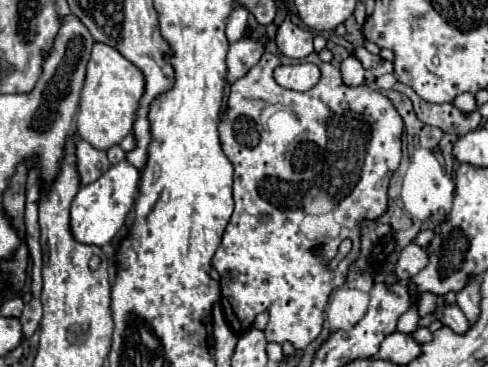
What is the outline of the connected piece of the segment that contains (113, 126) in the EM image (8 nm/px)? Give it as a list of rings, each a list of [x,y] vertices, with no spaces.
[[[95,43],[89,65],[87,65],[87,79],[81,93],[79,113],[77,113],[77,135],[91,143],[95,149],[107,151],[109,147],[117,145],[131,133],[135,107],[143,95],[143,73],[119,51],[107,47],[105,43]]]

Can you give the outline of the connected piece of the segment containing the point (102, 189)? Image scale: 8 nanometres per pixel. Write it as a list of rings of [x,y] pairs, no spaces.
[[[127,161],[113,165],[97,181],[79,187],[71,203],[73,239],[83,245],[95,245],[95,247],[103,247],[105,243],[111,243],[117,237],[117,233],[123,229],[129,211],[133,209],[137,187],[139,187],[139,171],[131,167]]]

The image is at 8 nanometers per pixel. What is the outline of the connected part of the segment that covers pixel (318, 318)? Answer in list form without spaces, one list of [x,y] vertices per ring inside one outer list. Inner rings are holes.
[[[263,53],[259,63],[231,85],[227,111],[219,121],[219,139],[223,153],[235,169],[235,209],[211,265],[221,275],[221,307],[225,321],[237,335],[251,327],[257,313],[267,311],[267,339],[277,343],[289,341],[295,349],[305,349],[321,333],[323,311],[331,291],[345,283],[349,267],[359,257],[361,221],[377,221],[387,213],[389,181],[401,161],[403,119],[393,103],[379,91],[367,85],[345,85],[339,69],[331,63],[323,63],[317,53],[307,55],[301,63],[315,63],[319,67],[319,83],[303,93],[283,89],[275,83],[273,69],[285,63],[297,61]],[[273,103],[281,103],[293,111],[293,115],[287,113],[283,125],[273,127],[261,121],[263,107]],[[345,113],[357,117],[347,119],[343,117]],[[333,115],[343,117],[343,131],[339,131],[341,139],[335,139],[337,143],[329,143],[327,137],[327,123]],[[297,189],[311,189],[309,199],[299,203],[295,195]],[[311,197],[331,197],[335,203],[333,217],[341,223],[339,237],[321,247],[309,241],[299,229],[305,217],[305,209],[299,205],[311,203]],[[263,211],[271,215],[265,223],[259,221]],[[343,239],[353,241],[353,251],[337,269],[329,271],[327,261],[335,257],[337,245]]]

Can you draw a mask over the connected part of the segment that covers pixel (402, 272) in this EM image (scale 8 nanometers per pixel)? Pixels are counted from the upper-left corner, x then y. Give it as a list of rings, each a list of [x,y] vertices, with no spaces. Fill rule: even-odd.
[[[409,243],[399,255],[399,261],[395,265],[395,275],[399,279],[411,279],[427,265],[427,261],[429,261],[427,249],[415,243]]]

